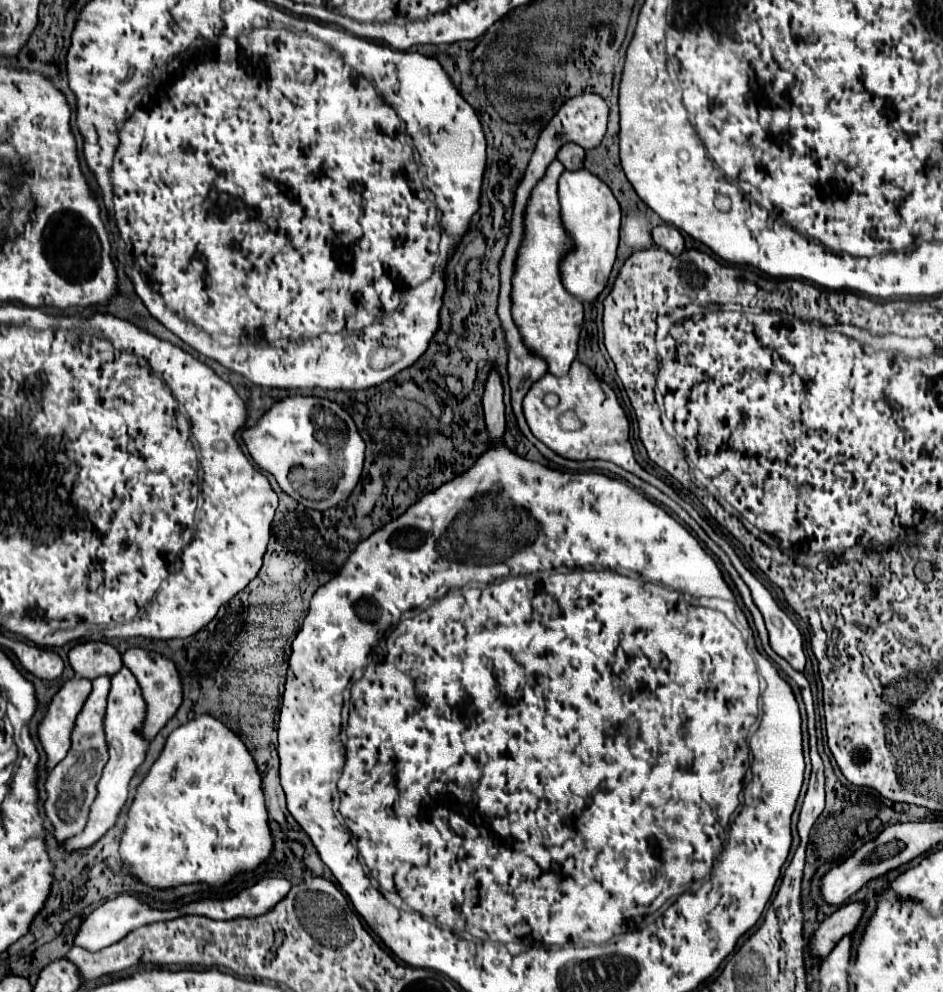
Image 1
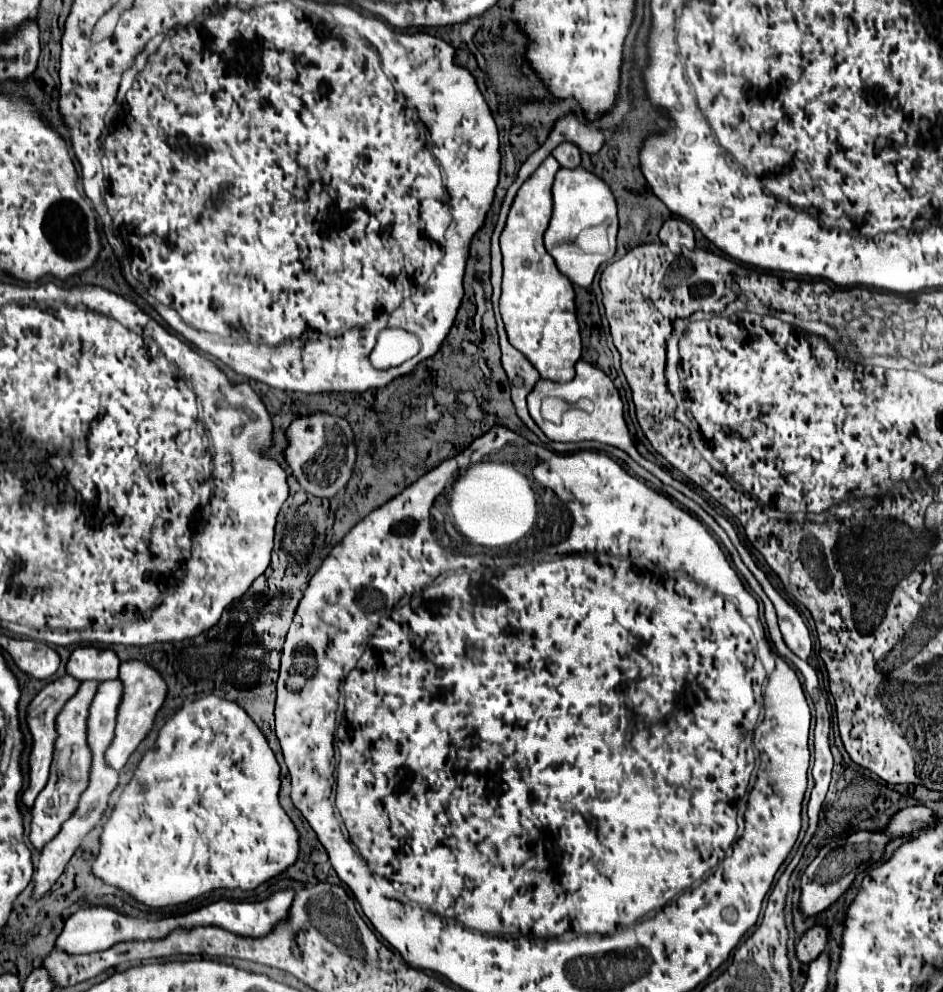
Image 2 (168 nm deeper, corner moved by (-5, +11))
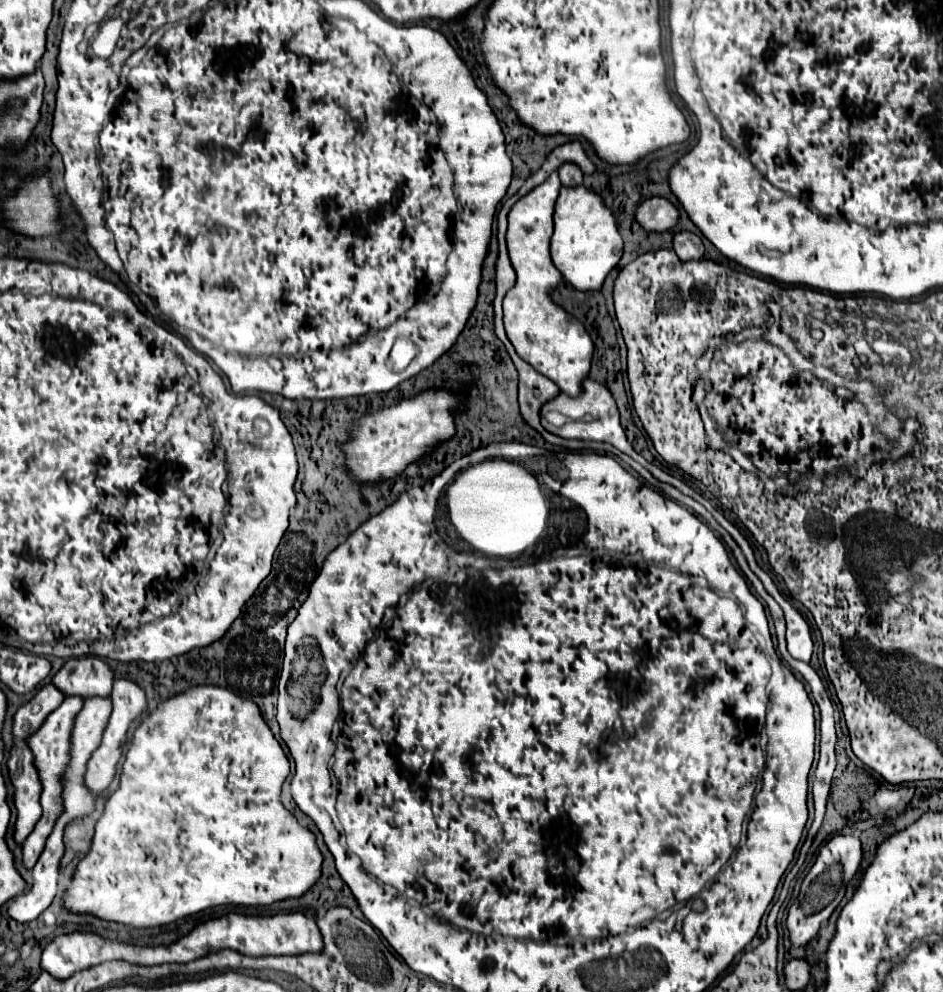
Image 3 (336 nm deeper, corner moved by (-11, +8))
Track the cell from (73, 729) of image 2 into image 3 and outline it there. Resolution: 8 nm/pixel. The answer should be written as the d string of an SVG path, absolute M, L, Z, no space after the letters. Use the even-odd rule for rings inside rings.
M69 696L63 700L63 704L53 710L49 714L49 718L45 718L45 722L41 724L41 728L37 732L33 732L29 738L27 738L27 746L29 750L33 752L33 764L37 766L37 774L41 778L41 808L43 808L43 814L39 818L39 822L35 824L35 830L25 838L23 842L23 866L25 868L33 868L39 854L43 852L45 848L45 840L49 836L49 832L53 830L53 822L55 818L61 814L63 806L61 806L61 774L69 762L69 736L71 736L71 728L73 728L73 720L75 720L75 714L83 708L83 698L77 698L77 696Z

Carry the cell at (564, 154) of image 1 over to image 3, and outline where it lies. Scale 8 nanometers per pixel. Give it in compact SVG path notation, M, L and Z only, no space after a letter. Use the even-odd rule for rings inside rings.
M563 164L559 170L559 180L563 186L569 186L569 188L575 188L575 186L581 186L583 184L583 174L581 170L575 166L575 164Z

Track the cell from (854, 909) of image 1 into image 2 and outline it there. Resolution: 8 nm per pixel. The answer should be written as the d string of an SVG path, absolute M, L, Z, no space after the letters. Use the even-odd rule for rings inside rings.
M815 925L815 927L807 929L795 947L799 961L811 963L813 959L817 959L819 953L825 949L827 941L829 941L829 927L827 925Z

